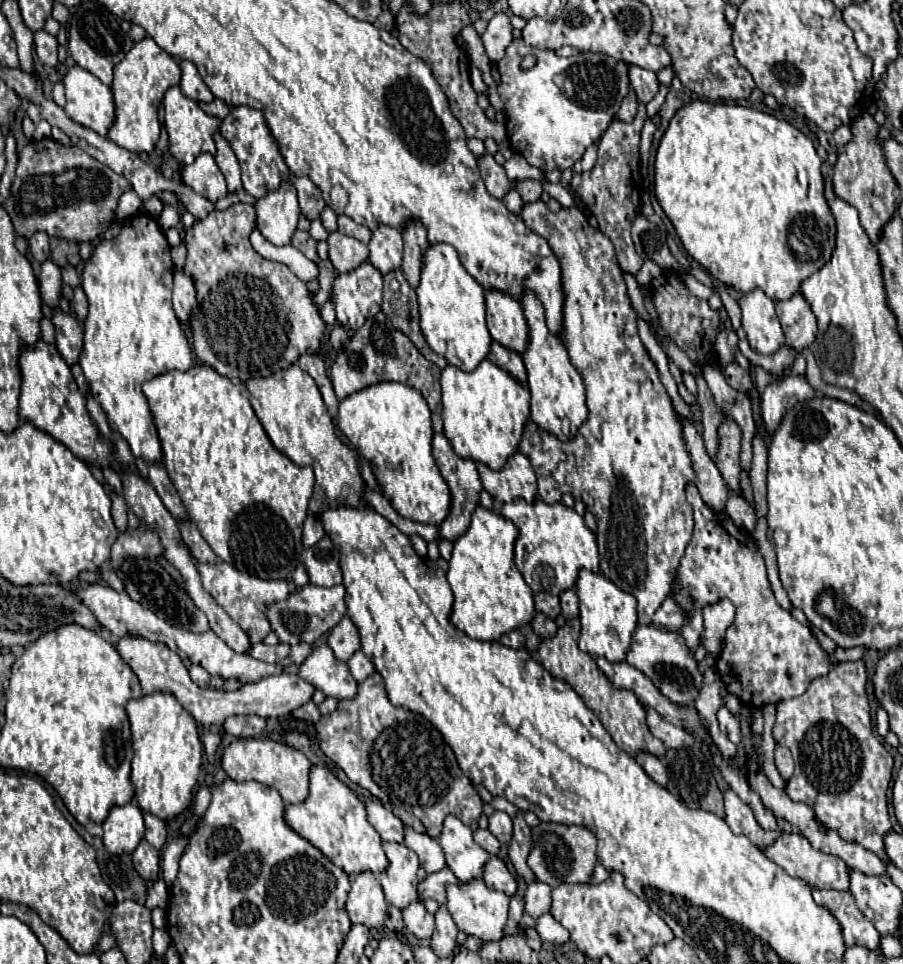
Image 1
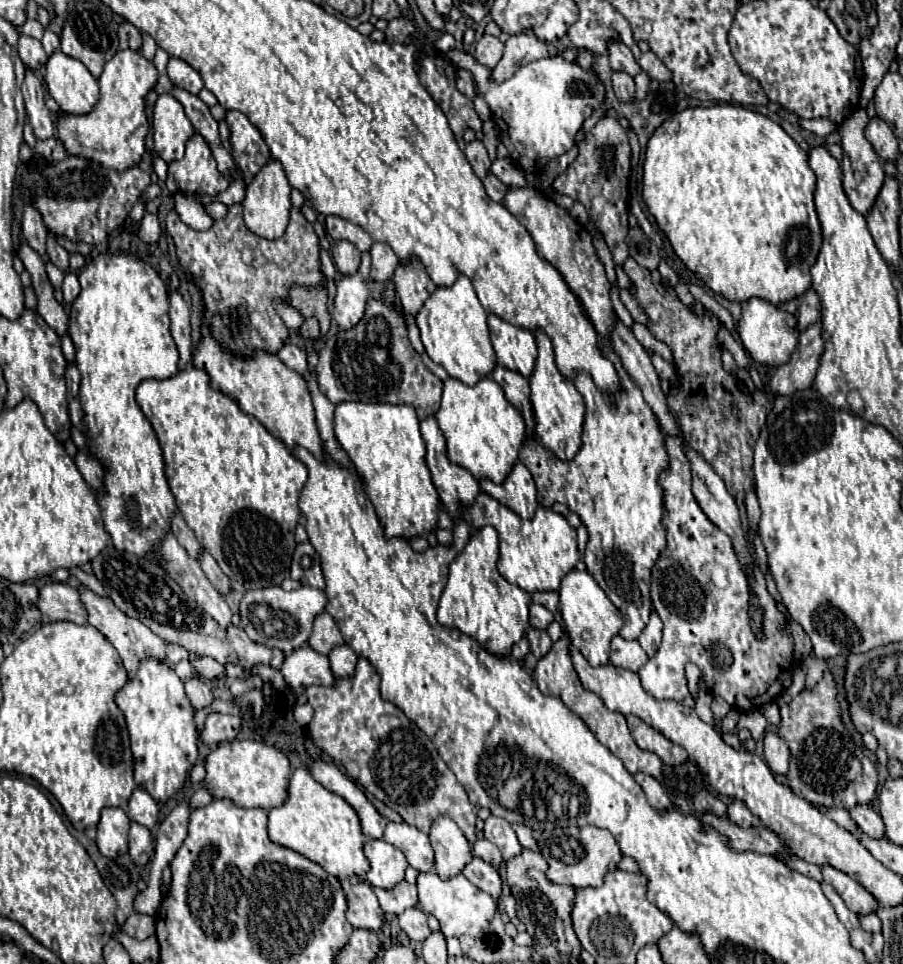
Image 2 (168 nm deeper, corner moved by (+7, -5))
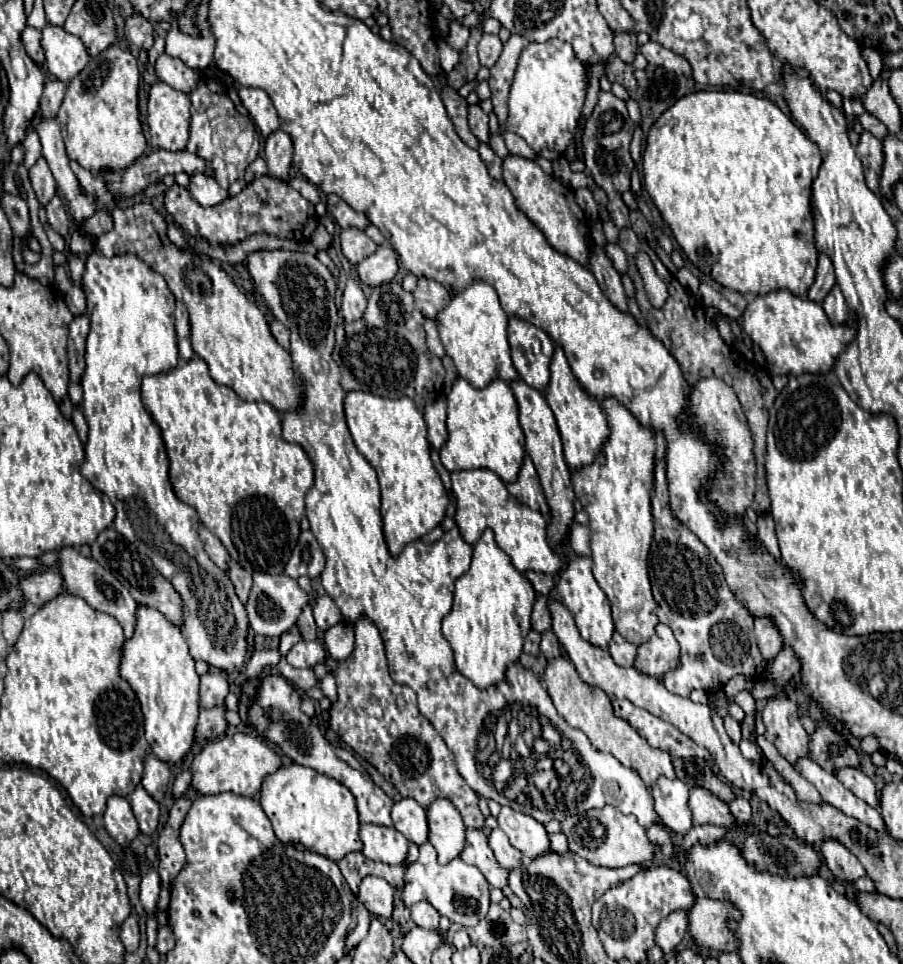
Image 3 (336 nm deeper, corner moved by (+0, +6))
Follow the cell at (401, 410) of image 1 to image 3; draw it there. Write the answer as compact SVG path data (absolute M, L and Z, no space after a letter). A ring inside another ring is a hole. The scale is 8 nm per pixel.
M348 392L344 398L344 410L358 452L378 472L384 536L390 554L396 556L408 542L428 534L446 516L448 496L430 458L424 416L410 398L390 400L370 392Z

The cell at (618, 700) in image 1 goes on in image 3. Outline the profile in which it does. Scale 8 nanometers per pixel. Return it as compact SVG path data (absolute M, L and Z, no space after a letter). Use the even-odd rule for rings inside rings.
M558 656L554 660L548 662L546 666L546 672L544 672L544 682L546 682L546 688L548 688L548 694L550 698L554 700L554 706L558 710L558 714L574 728L582 730L588 740L602 752L608 752L612 754L614 758L618 758L624 766L628 768L634 768L640 778L644 780L646 786L652 786L656 782L658 776L666 776L666 778L674 778L674 768L672 768L672 760L670 760L670 754L666 750L658 750L658 748L652 748L636 728L632 728L626 720L622 720L620 716L614 716L614 708L612 708L612 700L610 696L596 688L596 686L590 686L586 684L578 670L574 668L574 664L564 658L564 656Z

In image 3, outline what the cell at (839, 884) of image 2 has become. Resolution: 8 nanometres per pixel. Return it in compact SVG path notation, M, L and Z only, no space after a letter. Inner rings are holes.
M826 840L820 846L820 854L826 862L826 866L830 868L830 872L836 876L836 880L844 880L844 882L856 882L858 878L862 878L866 872L862 868L862 864L858 862L858 858L848 852L840 842L836 840Z

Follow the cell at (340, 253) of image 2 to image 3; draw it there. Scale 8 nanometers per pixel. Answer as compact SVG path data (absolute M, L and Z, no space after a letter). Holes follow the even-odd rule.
M344 228L340 232L340 242L342 242L342 254L352 262L358 264L366 256L376 252L376 244L364 234L364 230L358 228Z

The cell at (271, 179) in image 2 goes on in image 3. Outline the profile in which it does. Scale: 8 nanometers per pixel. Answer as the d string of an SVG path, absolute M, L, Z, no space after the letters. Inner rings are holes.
M278 130L268 136L264 158L268 164L268 176L288 182L288 170L292 164L292 140L286 132Z

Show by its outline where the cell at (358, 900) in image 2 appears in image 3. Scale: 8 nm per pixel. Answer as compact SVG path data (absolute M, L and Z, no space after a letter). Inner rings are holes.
M366 876L360 882L360 892L358 892L360 902L366 906L366 910L374 916L380 918L390 918L392 916L392 900L394 900L394 888L378 876Z

